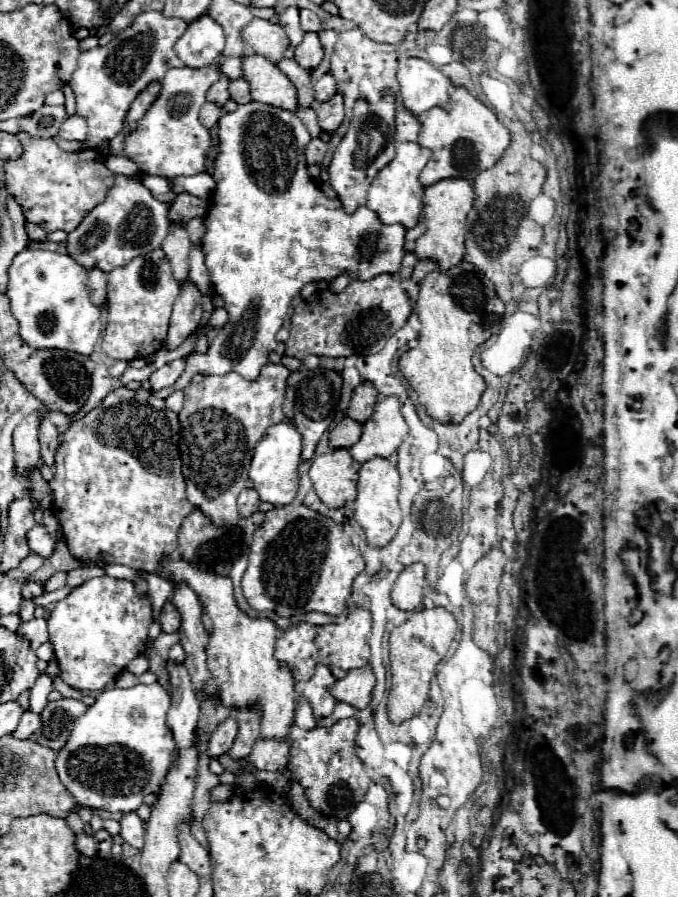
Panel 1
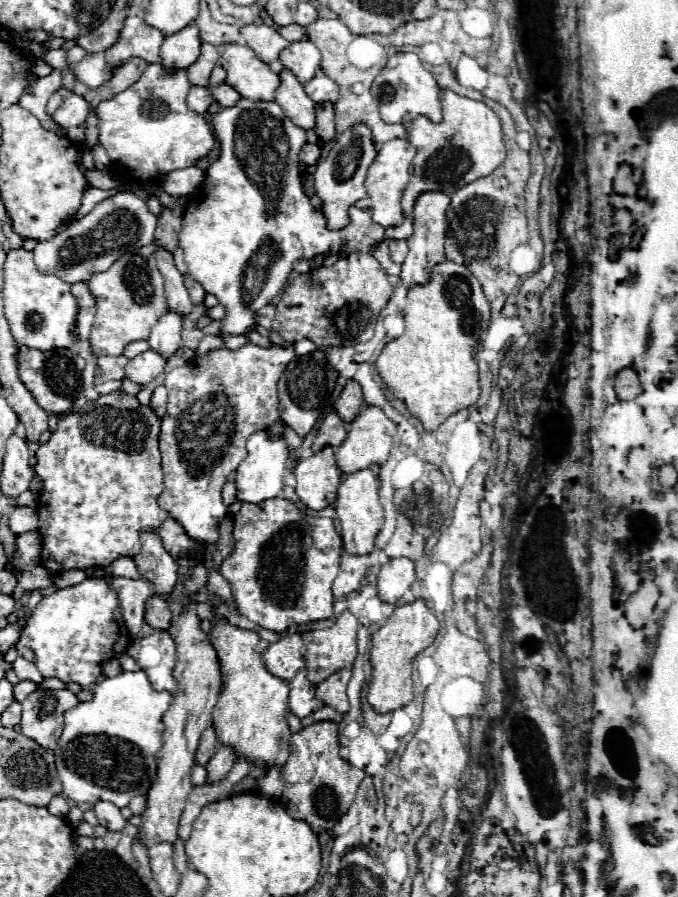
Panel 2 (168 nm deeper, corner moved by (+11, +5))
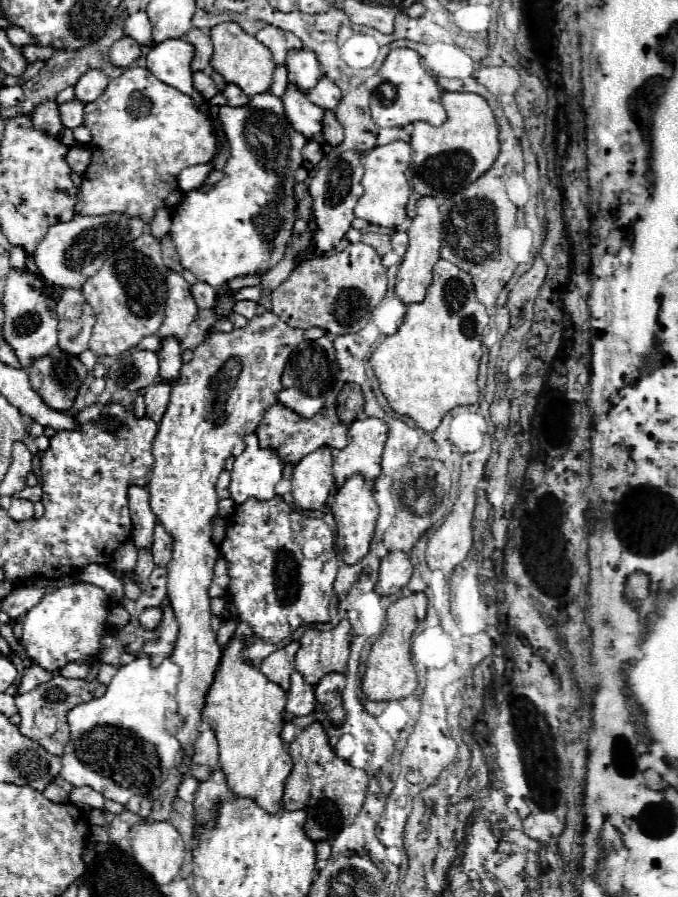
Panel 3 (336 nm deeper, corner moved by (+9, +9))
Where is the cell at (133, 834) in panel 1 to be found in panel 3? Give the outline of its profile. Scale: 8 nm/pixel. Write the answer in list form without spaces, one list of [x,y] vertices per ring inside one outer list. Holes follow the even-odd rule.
[[[81,786],[81,788],[73,788],[73,792],[69,794],[69,802],[75,804],[75,806],[91,806],[91,808],[97,808],[97,810],[103,810],[105,808],[105,798],[91,790],[89,786]]]

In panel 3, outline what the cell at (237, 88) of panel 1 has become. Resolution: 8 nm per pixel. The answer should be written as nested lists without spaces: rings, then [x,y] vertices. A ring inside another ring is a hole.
[[[227,84],[223,90],[223,96],[227,98],[229,106],[245,106],[249,102],[249,96],[245,96],[241,88],[237,88],[235,84]]]

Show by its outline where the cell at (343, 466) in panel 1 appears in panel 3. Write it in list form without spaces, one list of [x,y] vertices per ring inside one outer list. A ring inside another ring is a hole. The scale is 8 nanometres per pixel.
[[[323,446],[311,454],[307,454],[301,462],[297,462],[293,470],[293,500],[301,510],[319,510],[325,506],[329,492],[335,486],[335,478],[331,472],[333,466],[333,450]]]

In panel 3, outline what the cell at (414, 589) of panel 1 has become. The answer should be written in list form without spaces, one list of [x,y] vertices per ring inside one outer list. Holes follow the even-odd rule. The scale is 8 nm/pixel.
[[[389,552],[381,560],[379,580],[375,584],[375,592],[381,596],[397,594],[401,588],[407,586],[413,574],[413,564],[405,552]]]

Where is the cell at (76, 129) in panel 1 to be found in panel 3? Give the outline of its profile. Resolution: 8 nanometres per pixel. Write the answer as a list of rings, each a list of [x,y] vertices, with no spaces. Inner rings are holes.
[[[89,70],[77,84],[75,84],[75,98],[81,104],[91,104],[101,96],[105,86],[109,84],[109,78],[101,70]]]

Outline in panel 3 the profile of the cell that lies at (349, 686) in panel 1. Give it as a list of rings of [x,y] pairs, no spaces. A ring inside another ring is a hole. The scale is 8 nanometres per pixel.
[[[335,672],[323,676],[319,680],[319,684],[315,686],[315,698],[325,708],[331,722],[337,726],[343,724],[343,720],[345,720],[343,700],[341,700],[343,688],[345,688],[345,674],[335,674]]]

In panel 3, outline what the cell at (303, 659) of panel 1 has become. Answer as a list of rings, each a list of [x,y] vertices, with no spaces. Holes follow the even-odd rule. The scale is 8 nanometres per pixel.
[[[291,642],[273,654],[269,654],[259,670],[275,684],[279,684],[283,690],[289,690],[289,676],[295,672],[295,654],[299,650],[299,642]]]

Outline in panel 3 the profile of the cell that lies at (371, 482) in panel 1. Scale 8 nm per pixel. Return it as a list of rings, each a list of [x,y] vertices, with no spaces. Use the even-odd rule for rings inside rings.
[[[361,474],[351,476],[339,488],[331,510],[333,510],[335,522],[337,522],[337,534],[339,534],[341,544],[343,544],[343,560],[347,564],[355,564],[355,562],[359,562],[369,552],[369,546],[371,546],[371,540],[373,540],[375,520],[379,516],[379,508],[377,508],[377,502],[373,498],[371,484]]]

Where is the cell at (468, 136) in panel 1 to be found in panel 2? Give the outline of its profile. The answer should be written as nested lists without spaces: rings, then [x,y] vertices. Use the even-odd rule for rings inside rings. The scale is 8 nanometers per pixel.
[[[451,90],[441,92],[441,104],[443,104],[443,122],[433,124],[425,116],[413,120],[407,124],[409,142],[417,148],[411,178],[403,194],[403,212],[405,222],[397,228],[387,228],[385,238],[409,238],[411,236],[411,224],[413,224],[413,204],[419,194],[423,192],[445,192],[453,194],[455,188],[463,188],[465,184],[489,176],[497,166],[505,160],[505,144],[503,144],[503,132],[501,122],[497,114],[485,106],[483,102],[463,98]]]

